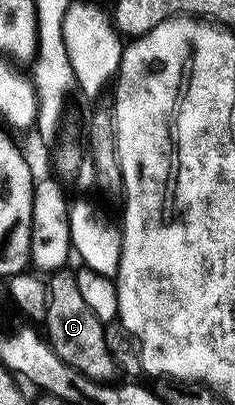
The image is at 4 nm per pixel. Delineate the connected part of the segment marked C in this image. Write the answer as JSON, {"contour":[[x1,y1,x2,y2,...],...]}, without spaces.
{"contour":[[56,270,47,277,48,305,46,306,46,318,43,327,48,327,46,339,52,345,53,350,74,370,86,374,92,380,108,382,112,375,118,372,116,358,113,349,108,342,108,336,104,333,106,324,98,318,94,310,86,304,78,290,76,272,70,270]]}

